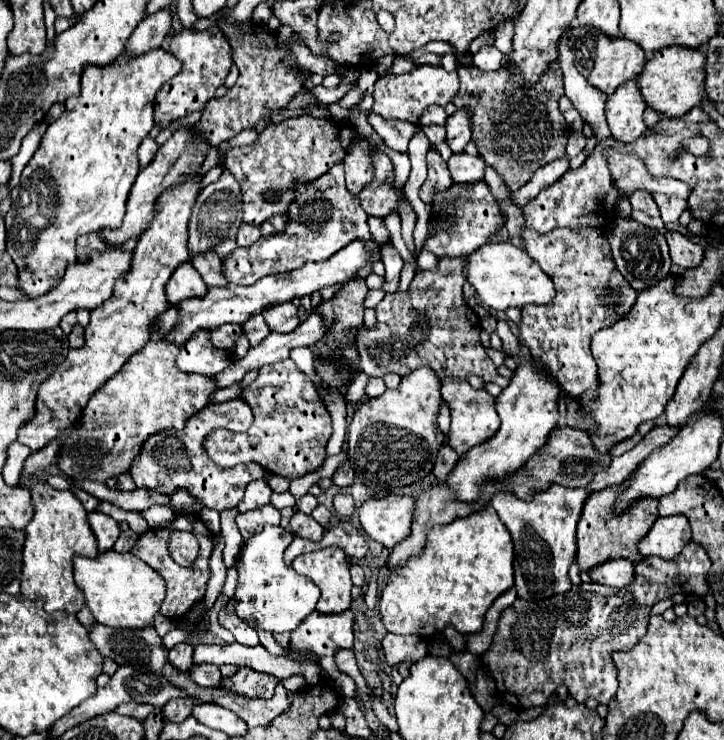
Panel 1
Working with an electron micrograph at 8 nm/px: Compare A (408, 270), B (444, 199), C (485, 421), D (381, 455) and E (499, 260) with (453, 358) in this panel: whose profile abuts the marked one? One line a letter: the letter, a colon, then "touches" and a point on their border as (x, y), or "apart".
A: touches (409, 283)
B: touches (452, 256)
C: touches (455, 378)
D: touches (425, 366)
E: touches (463, 269)

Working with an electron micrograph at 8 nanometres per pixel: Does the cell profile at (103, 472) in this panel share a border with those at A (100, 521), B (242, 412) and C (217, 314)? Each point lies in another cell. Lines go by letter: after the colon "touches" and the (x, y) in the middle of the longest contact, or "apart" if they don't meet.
A: apart
B: touches (166, 429)
C: touches (172, 342)

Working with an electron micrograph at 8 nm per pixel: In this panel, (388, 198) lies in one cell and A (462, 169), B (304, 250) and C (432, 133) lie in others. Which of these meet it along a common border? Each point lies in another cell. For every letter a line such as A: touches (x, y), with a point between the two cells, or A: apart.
A: apart
B: touches (362, 206)
C: apart

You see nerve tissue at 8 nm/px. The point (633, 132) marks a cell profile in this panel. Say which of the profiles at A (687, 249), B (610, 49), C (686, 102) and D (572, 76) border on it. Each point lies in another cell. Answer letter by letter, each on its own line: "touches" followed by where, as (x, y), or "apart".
A: apart
B: touches (620, 85)
C: touches (641, 93)
D: touches (605, 116)

